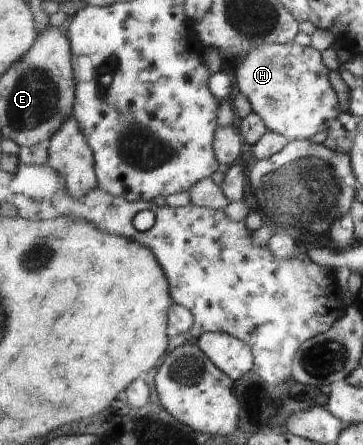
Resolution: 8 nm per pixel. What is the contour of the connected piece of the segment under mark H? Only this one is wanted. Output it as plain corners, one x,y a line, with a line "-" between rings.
266,43
252,49
248,55
240,57
236,67
237,84
249,99
253,111
258,113
268,125
268,129
289,137
291,141
309,140
318,133
329,132
343,112
338,93
330,81
331,70
322,60
322,52
312,46
292,43

